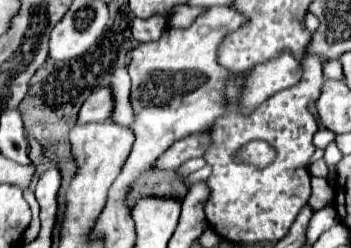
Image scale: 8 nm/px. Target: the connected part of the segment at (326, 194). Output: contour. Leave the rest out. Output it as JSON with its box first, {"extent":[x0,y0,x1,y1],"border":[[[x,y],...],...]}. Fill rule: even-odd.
{"extent":[308,177,334,211],"border":[[[312,177],[312,195],[310,195],[310,199],[308,199],[308,205],[310,205],[314,211],[320,211],[322,207],[326,207],[328,201],[334,201],[332,187],[330,187],[328,179]]]}

